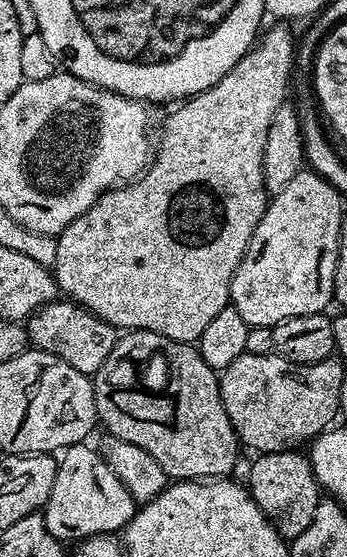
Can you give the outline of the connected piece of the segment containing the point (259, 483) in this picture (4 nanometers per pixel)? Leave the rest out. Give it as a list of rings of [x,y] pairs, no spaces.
[[[302,450],[265,451],[254,456],[247,471],[245,486],[251,492],[253,501],[265,513],[265,517],[277,529],[277,533],[290,541],[305,533],[313,522],[313,513],[321,498],[321,488],[311,468],[311,460]]]

